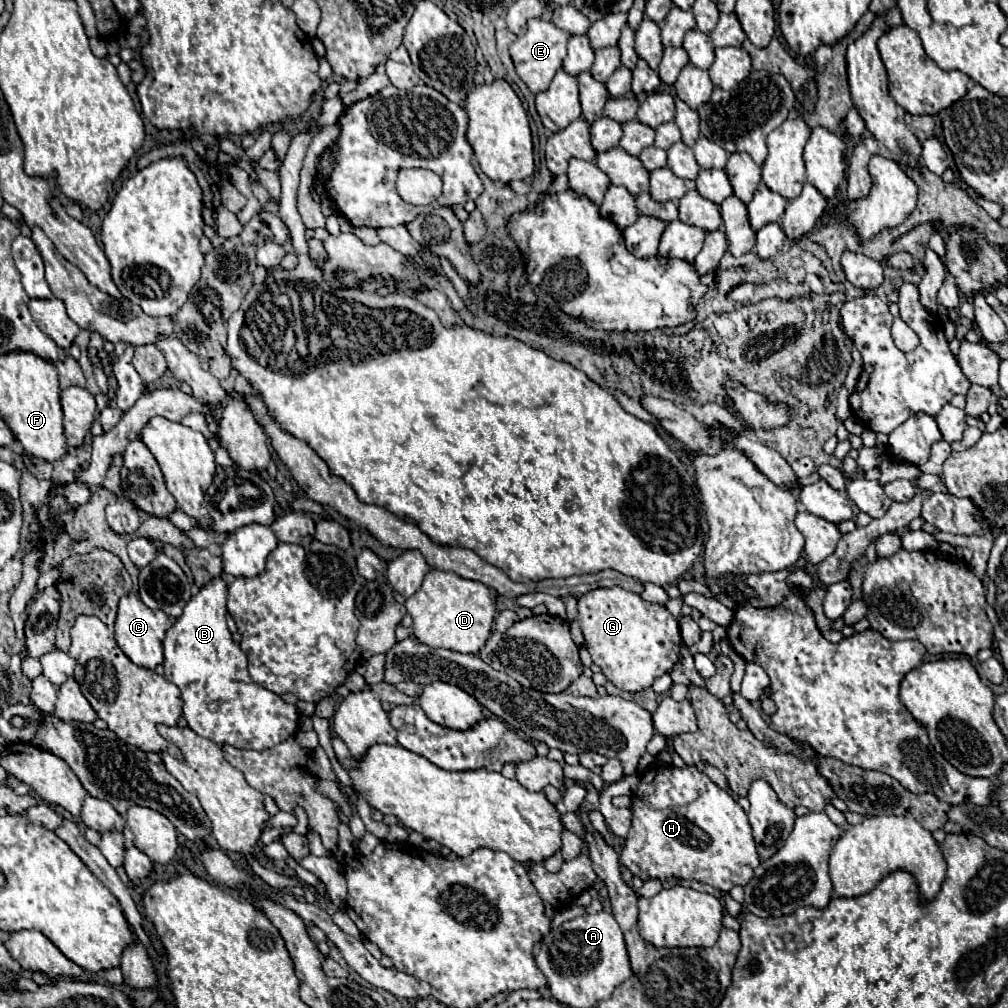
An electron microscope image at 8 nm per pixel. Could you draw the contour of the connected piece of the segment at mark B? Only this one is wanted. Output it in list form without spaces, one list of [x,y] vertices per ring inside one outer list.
[[[214,577],[206,583],[184,607],[184,613],[176,619],[176,623],[168,629],[164,637],[164,677],[172,681],[180,689],[182,697],[182,713],[188,721],[188,727],[222,745],[234,745],[238,749],[270,749],[280,741],[286,741],[298,729],[298,709],[292,703],[282,701],[280,695],[256,685],[248,675],[248,663],[242,649],[232,641],[230,629],[226,625],[226,597],[228,587],[222,577]]]

